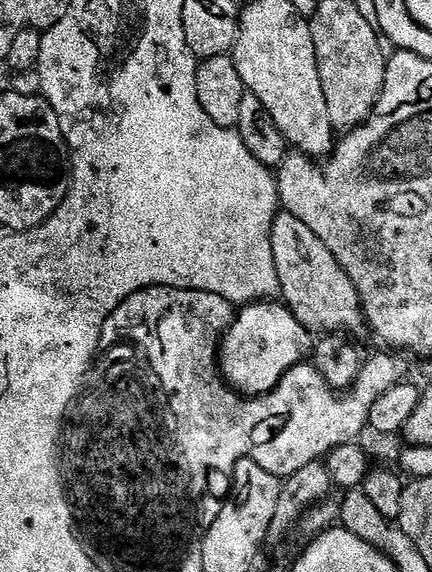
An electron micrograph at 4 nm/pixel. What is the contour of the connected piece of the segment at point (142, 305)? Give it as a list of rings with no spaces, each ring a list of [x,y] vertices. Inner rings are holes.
[[[144,288],[115,308],[100,335],[100,338],[114,338],[118,334],[126,338],[136,336],[138,343],[148,348],[148,356],[152,356],[156,372],[160,372],[168,392],[172,392],[174,397],[174,407],[180,416],[184,452],[189,458],[194,458],[194,466],[200,470],[223,470],[228,468],[228,464],[253,460],[262,466],[262,470],[277,478],[293,476],[298,470],[323,461],[339,444],[359,441],[360,435],[368,428],[370,406],[374,406],[374,402],[382,398],[390,386],[405,383],[407,376],[404,375],[408,372],[408,364],[403,360],[405,357],[392,350],[383,350],[377,356],[369,355],[365,359],[358,381],[360,400],[356,396],[339,400],[337,389],[327,384],[311,362],[294,365],[267,395],[255,398],[240,395],[221,376],[218,363],[221,339],[233,319],[234,305],[218,294],[199,292],[193,288]]]

